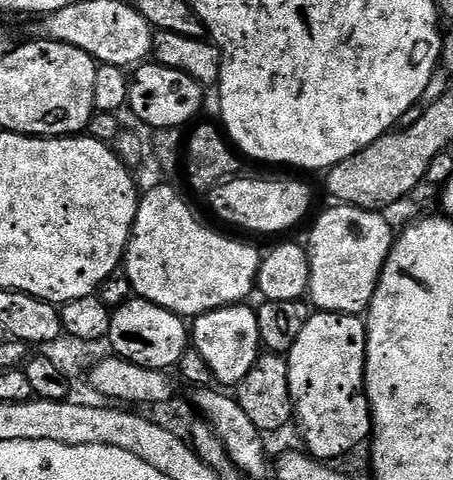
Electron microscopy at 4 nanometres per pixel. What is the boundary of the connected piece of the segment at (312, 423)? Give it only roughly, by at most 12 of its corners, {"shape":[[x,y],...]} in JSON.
{"shape":[[314,311],[287,353],[304,451],[370,439],[365,326]]}

